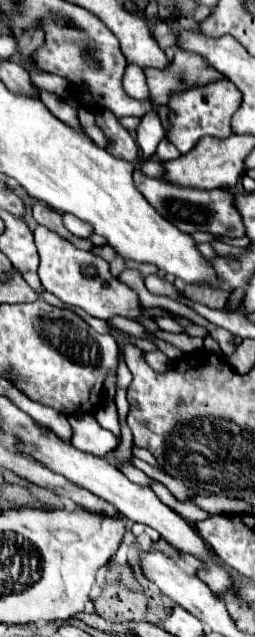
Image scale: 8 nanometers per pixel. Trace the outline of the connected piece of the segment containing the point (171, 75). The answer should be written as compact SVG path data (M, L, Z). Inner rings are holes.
M174 47L172 67L166 71L144 71L150 87L150 101L154 103L154 111L160 115L162 125L166 127L166 99L170 93L180 91L182 87L206 85L214 79L224 79L202 55L184 51L182 47Z

